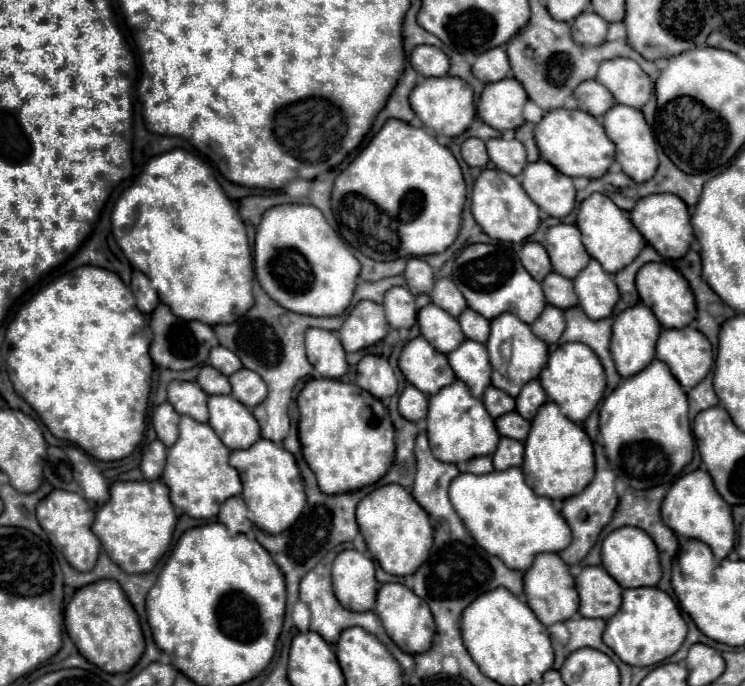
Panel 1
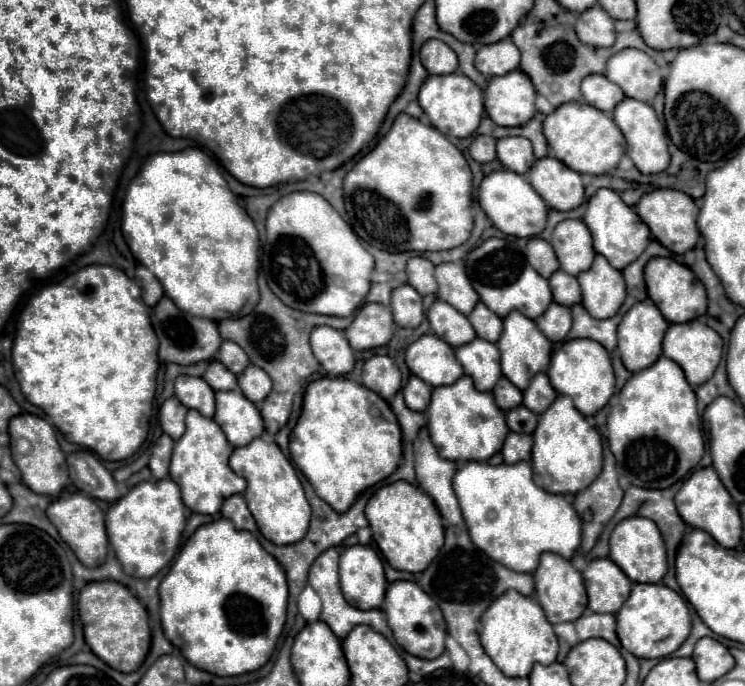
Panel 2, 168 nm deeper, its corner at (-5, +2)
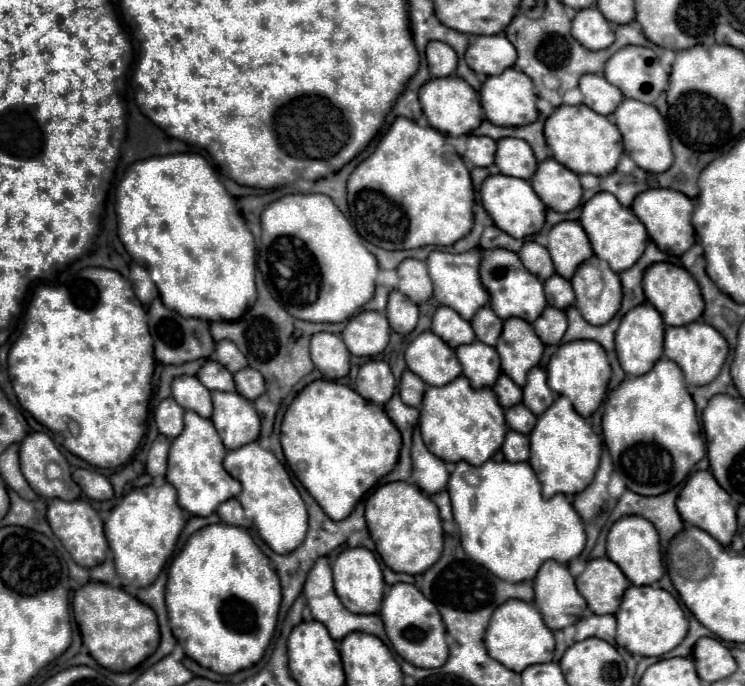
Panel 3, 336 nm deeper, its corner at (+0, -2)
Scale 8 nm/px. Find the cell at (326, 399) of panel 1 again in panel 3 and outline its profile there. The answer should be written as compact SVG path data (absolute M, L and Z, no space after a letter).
M332 380L310 382L288 406L280 434L286 462L332 520L344 520L356 502L398 462L402 436L384 408Z

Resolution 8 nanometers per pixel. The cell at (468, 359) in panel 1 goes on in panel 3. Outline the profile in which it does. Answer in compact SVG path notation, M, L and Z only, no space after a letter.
M474 340L472 344L456 348L456 356L462 364L464 376L468 376L472 388L492 386L500 376L500 358L496 348Z

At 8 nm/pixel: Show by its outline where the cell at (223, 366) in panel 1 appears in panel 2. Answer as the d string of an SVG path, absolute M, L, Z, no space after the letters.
M225 340L221 344L221 348L219 348L219 352L217 352L215 358L221 364L225 364L233 374L239 374L239 372L243 372L249 366L249 358L243 352L243 348L237 346L235 342L229 342L229 340Z

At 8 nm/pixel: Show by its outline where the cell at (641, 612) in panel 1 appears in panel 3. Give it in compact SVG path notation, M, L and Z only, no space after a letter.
M630 586L624 592L622 604L616 612L618 634L616 644L624 646L632 654L640 656L664 656L674 650L688 634L688 620L678 604L678 600L660 586Z

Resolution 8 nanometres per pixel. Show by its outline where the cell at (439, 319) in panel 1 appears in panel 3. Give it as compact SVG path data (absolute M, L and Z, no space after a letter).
M438 306L432 318L432 332L438 334L450 348L458 348L460 344L470 344L476 338L470 322L448 306Z

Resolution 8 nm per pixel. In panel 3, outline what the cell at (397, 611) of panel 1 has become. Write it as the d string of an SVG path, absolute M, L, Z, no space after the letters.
M394 584L384 596L380 618L394 650L410 664L418 668L440 668L448 660L446 628L440 612L432 600L428 600L414 584Z

